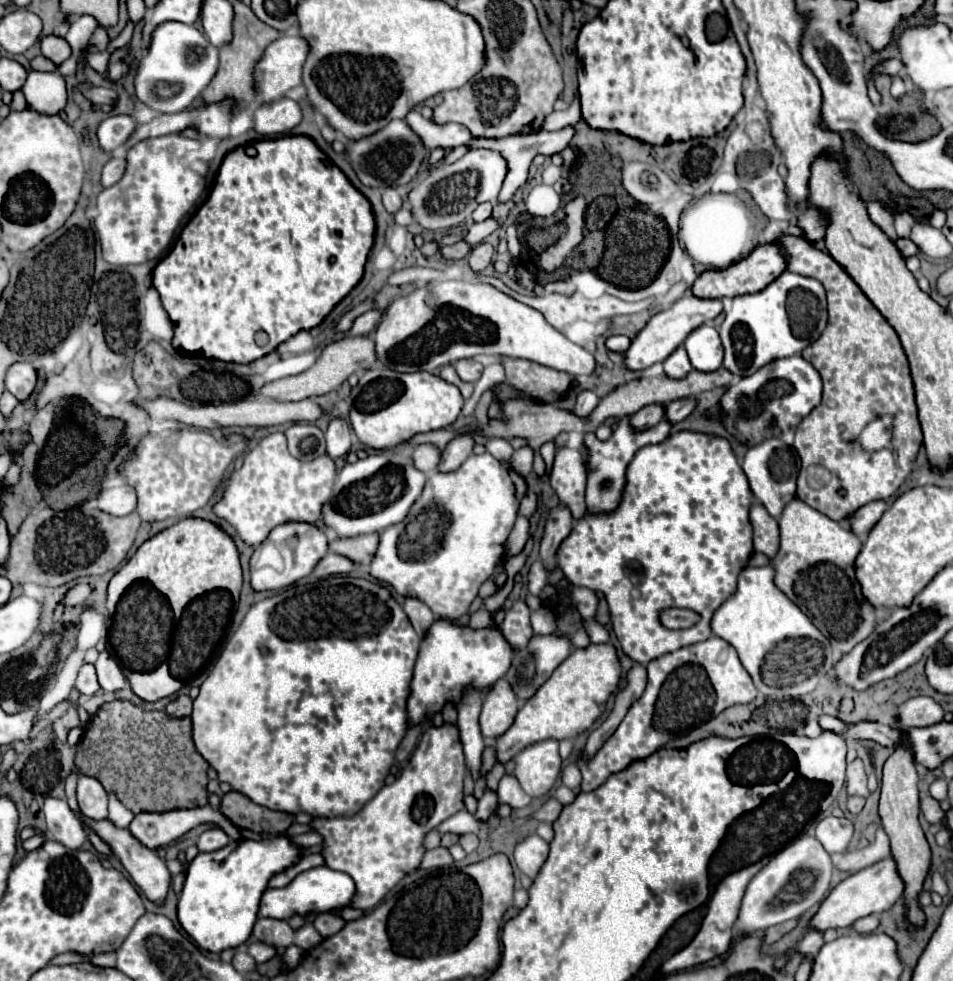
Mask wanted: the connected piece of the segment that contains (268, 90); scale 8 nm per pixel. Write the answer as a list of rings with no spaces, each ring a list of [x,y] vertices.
[[[282,34],[272,42],[254,70],[264,100],[278,100],[290,88],[302,84],[302,66],[308,56],[308,42],[300,34]]]

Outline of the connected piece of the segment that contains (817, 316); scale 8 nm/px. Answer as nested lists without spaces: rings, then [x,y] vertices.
[[[782,272],[764,290],[732,298],[732,308],[726,312],[726,320],[718,330],[724,346],[722,366],[734,376],[746,378],[778,358],[800,354],[824,332],[826,318],[826,294],[822,284],[814,278]]]

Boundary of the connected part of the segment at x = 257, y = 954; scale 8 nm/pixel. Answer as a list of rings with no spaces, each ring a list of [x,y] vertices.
[[[254,942],[254,944],[250,944],[250,946],[248,946],[248,954],[250,954],[258,964],[260,964],[260,962],[270,960],[270,958],[276,954],[276,950],[274,950],[272,946],[268,946],[268,944]]]

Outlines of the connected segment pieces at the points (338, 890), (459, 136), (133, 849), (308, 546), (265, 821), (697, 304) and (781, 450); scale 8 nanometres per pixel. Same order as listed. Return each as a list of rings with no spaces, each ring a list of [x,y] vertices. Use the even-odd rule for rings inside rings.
[[[328,866],[310,868],[306,872],[300,872],[288,886],[284,888],[268,888],[260,902],[260,914],[266,918],[276,920],[290,920],[294,914],[306,918],[308,914],[324,914],[324,912],[336,912],[352,904],[352,898],[356,894],[356,884],[348,874],[336,872]]]
[[[412,110],[406,116],[406,122],[426,142],[426,150],[434,150],[438,146],[452,150],[456,146],[462,146],[462,144],[468,144],[474,140],[474,136],[470,134],[470,130],[466,126],[456,124],[456,122],[436,124],[434,120],[422,118],[422,114],[418,110]]]
[[[82,818],[88,822],[88,826],[100,836],[100,838],[106,838],[106,842],[110,842],[110,846],[114,846],[114,856],[120,858],[120,862],[124,864],[124,868],[128,870],[128,874],[132,876],[132,880],[136,882],[136,886],[146,894],[146,898],[158,906],[164,904],[166,896],[168,896],[168,890],[170,890],[170,880],[172,880],[172,874],[168,872],[164,860],[152,852],[152,850],[146,850],[146,846],[138,846],[138,842],[134,842],[134,838],[130,838],[130,832],[128,830],[120,830],[116,828],[110,820],[102,820],[102,822],[90,822],[88,818]]]
[[[284,522],[284,524],[276,526],[268,534],[266,542],[272,542],[274,550],[278,550],[276,552],[278,554],[278,564],[274,566],[274,560],[272,560],[272,564],[256,566],[260,560],[254,562],[254,558],[252,558],[250,576],[252,576],[252,588],[254,590],[280,590],[280,588],[286,588],[286,586],[294,584],[296,580],[308,576],[328,552],[326,534],[322,530],[318,530],[314,524],[310,524],[310,522]]]
[[[230,790],[228,794],[222,796],[222,800],[220,800],[220,812],[234,826],[252,830],[252,832],[262,834],[262,836],[282,834],[294,822],[294,814],[276,812],[276,810],[258,806],[248,796],[244,796],[242,792],[236,792],[236,790]]]
[[[696,296],[680,298],[670,310],[664,310],[646,324],[646,328],[632,340],[630,348],[626,350],[626,366],[630,370],[644,370],[656,362],[664,362],[684,340],[686,336],[702,326],[704,322],[714,320],[722,312],[722,300],[702,300]]]
[[[768,438],[756,446],[752,446],[742,462],[742,470],[748,476],[754,498],[766,506],[766,510],[780,518],[784,506],[796,496],[796,478],[800,474],[800,456],[794,448],[790,448],[782,438]]]

